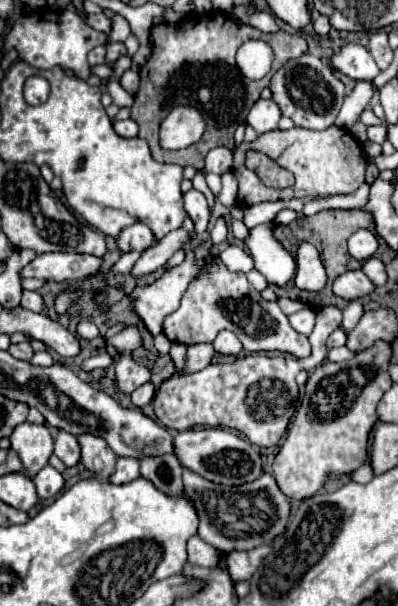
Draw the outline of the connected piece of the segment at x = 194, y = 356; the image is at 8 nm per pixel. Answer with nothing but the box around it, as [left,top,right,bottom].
[186,344,214,372]

